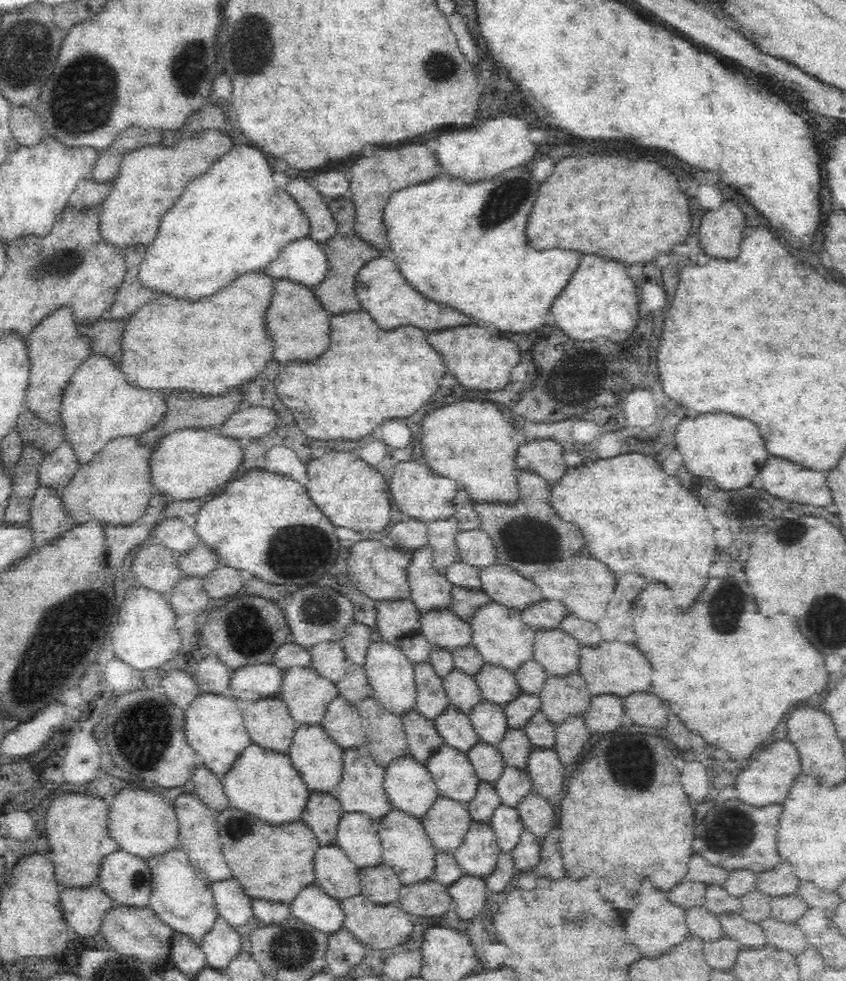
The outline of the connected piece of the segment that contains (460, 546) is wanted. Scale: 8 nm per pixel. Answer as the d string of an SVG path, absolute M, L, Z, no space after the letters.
M480 528L458 531L454 536L454 545L456 560L479 568L494 564L494 545L488 533Z

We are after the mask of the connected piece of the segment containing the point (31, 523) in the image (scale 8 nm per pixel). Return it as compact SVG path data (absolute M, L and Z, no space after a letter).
M46 488L36 489L29 512L26 526L30 531L30 546L26 550L26 556L41 551L41 548L52 544L53 540L73 527L70 519L63 516L56 491Z

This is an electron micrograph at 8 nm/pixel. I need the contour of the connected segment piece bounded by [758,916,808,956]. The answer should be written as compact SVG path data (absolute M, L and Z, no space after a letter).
M770 916L758 922L768 945L774 944L776 949L792 952L794 956L806 949L806 936L800 932L795 923L787 923Z

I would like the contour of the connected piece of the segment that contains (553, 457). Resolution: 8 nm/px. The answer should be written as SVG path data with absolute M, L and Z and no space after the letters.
M530 439L515 451L515 465L532 469L548 483L558 481L568 468L563 460L564 449L550 439Z

